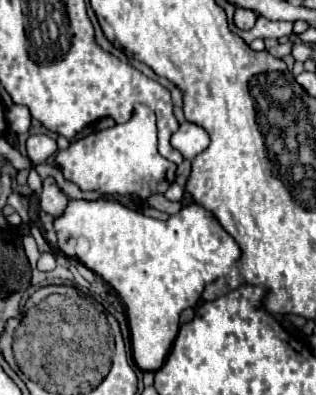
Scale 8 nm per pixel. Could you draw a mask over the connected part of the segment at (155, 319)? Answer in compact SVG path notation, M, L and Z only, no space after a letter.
M105 199L71 201L67 211L59 219L55 219L55 233L59 239L57 247L67 257L75 257L87 269L101 275L125 301L131 327L133 359L143 371L157 371L165 363L167 353L179 331L181 311L189 307L195 309L201 301L205 285L229 273L235 261L241 257L237 241L221 227L217 217L203 207L183 207L179 213L171 215L169 221L159 221Z

